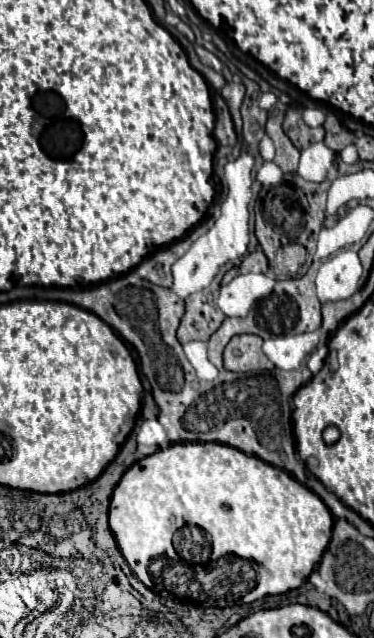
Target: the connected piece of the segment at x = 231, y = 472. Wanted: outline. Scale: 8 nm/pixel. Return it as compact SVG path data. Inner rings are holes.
M182 442L174 444L166 450L160 450L152 456L146 456L144 460L136 462L120 480L112 494L110 502L110 530L116 538L116 544L128 562L130 570L136 574L136 578L150 588L154 594L158 594L166 602L180 602L180 604L192 604L200 608L228 608L236 604L250 604L254 600L260 600L264 596L276 596L286 594L290 590L300 588L306 578L312 574L316 564L320 562L330 534L332 534L332 514L326 510L326 504L306 486L302 486L298 480L294 480L288 472L278 470L266 462L262 462L256 456L244 454L232 446L226 444L200 444L200 442Z

